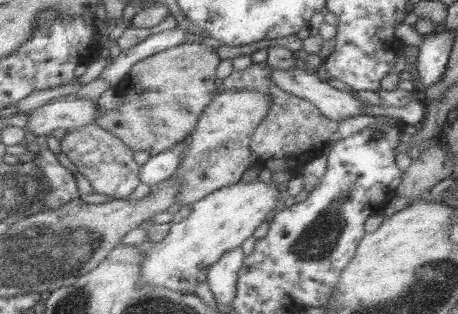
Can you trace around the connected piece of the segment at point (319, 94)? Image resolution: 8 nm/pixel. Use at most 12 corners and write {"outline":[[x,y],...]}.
{"outline":[[293,67],[269,77],[333,123],[363,115],[367,105],[331,88],[315,72]]}

